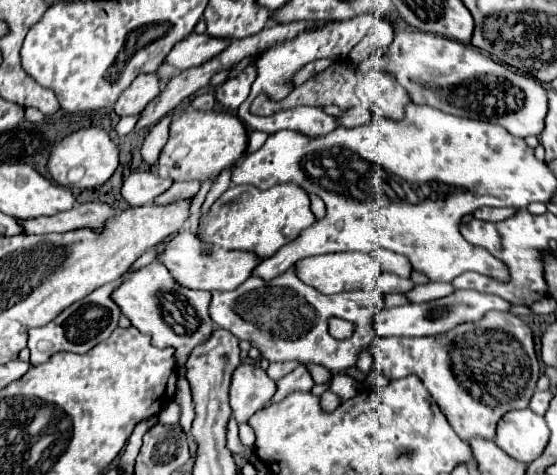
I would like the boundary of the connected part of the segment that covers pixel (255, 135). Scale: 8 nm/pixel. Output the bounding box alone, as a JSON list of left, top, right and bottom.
[243,131,269,157]

